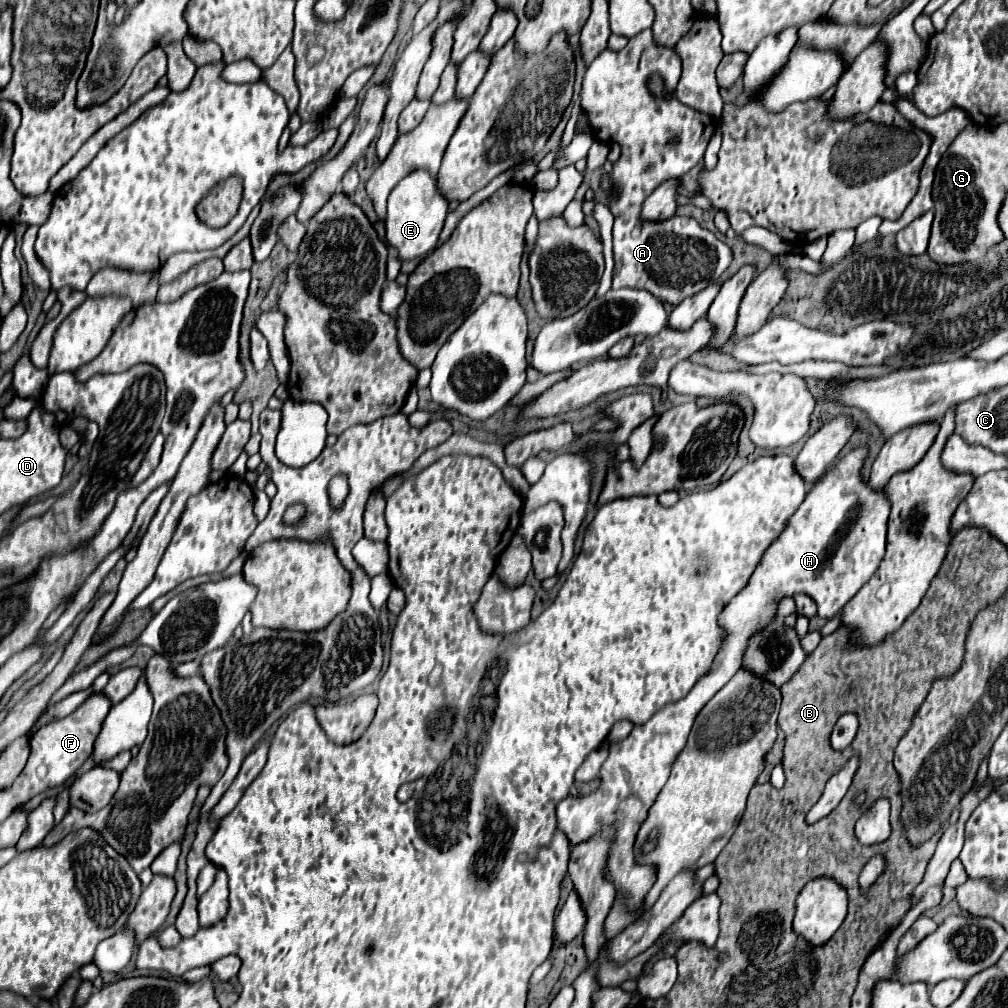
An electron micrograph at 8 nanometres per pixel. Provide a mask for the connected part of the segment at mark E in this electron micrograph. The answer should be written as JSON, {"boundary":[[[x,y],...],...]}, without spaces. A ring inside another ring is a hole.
{"boundary":[[[416,170],[408,174],[388,196],[388,216],[386,216],[386,240],[398,250],[398,260],[408,262],[428,254],[442,232],[448,202],[436,188],[436,180],[430,178],[426,170]]]}

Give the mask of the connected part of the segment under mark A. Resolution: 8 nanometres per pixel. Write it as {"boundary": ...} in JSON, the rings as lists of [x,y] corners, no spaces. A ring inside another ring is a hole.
{"boundary":[[[644,30],[638,36],[630,38],[626,48],[620,52],[604,50],[600,52],[590,68],[586,70],[584,82],[582,82],[582,110],[588,114],[588,122],[592,126],[594,138],[602,142],[618,142],[622,148],[620,158],[612,164],[610,174],[602,174],[602,190],[610,196],[610,212],[614,214],[614,274],[612,274],[612,288],[644,288],[652,292],[654,296],[662,298],[670,304],[680,304],[684,298],[694,296],[714,284],[730,266],[734,254],[732,250],[714,236],[708,228],[700,226],[698,220],[688,216],[672,216],[670,220],[652,222],[640,216],[642,202],[654,188],[658,188],[662,182],[684,176],[690,168],[694,168],[706,150],[706,144],[716,130],[716,122],[712,116],[706,116],[704,112],[696,112],[694,108],[686,108],[676,96],[676,84],[680,80],[680,58],[672,48],[658,48],[652,38],[652,30]],[[652,74],[660,74],[668,94],[666,96],[654,96],[648,88],[648,78]],[[678,136],[678,144],[670,144],[670,140]]]}

